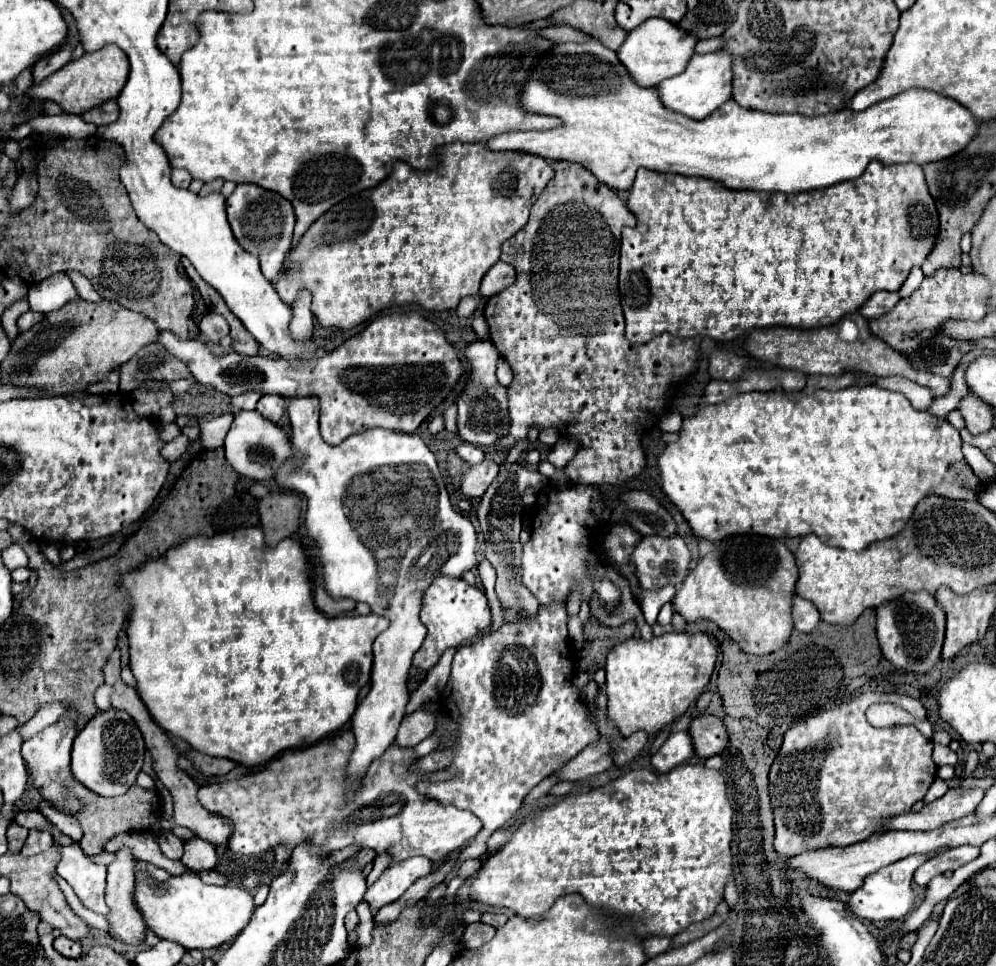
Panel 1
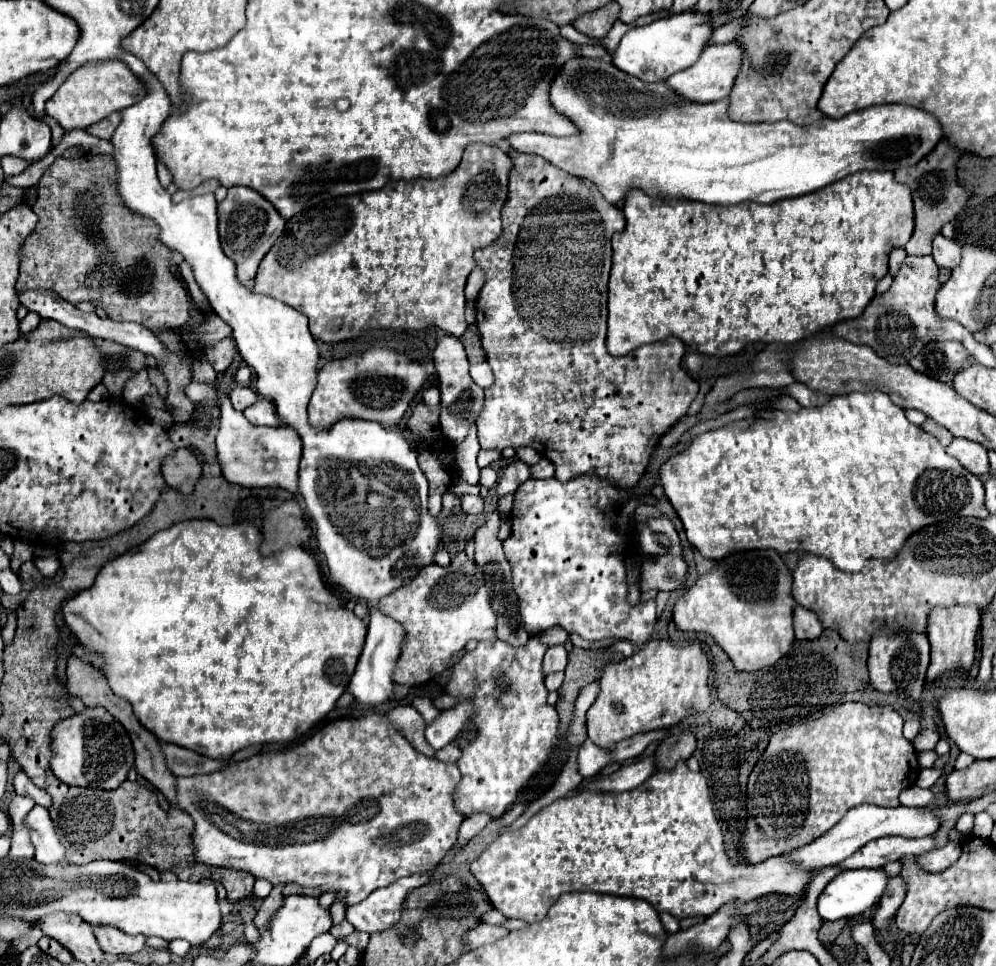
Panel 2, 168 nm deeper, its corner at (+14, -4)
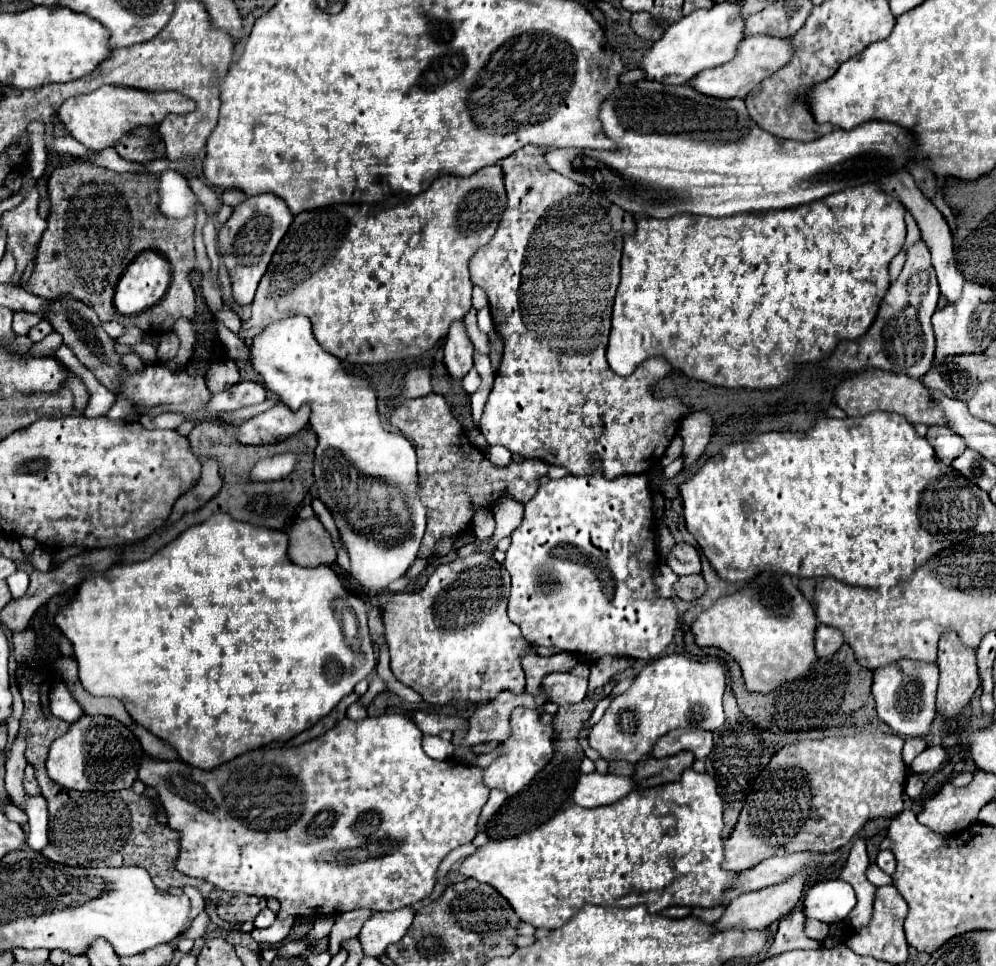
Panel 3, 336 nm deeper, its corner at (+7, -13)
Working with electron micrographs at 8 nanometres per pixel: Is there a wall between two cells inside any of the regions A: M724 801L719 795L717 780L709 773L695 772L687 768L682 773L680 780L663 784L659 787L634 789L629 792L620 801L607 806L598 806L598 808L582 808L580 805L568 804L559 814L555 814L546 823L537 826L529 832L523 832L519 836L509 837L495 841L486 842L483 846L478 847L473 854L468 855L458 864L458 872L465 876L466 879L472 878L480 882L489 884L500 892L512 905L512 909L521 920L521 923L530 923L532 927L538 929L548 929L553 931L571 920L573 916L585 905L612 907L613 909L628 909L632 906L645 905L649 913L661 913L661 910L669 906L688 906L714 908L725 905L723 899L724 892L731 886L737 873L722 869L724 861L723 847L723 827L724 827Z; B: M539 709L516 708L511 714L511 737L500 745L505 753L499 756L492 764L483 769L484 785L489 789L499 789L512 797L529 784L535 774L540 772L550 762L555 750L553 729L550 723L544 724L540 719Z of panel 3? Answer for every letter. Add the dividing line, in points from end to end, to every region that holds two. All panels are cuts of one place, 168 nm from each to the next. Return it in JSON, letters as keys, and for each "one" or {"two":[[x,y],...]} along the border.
{"A":"one","B":"one"}

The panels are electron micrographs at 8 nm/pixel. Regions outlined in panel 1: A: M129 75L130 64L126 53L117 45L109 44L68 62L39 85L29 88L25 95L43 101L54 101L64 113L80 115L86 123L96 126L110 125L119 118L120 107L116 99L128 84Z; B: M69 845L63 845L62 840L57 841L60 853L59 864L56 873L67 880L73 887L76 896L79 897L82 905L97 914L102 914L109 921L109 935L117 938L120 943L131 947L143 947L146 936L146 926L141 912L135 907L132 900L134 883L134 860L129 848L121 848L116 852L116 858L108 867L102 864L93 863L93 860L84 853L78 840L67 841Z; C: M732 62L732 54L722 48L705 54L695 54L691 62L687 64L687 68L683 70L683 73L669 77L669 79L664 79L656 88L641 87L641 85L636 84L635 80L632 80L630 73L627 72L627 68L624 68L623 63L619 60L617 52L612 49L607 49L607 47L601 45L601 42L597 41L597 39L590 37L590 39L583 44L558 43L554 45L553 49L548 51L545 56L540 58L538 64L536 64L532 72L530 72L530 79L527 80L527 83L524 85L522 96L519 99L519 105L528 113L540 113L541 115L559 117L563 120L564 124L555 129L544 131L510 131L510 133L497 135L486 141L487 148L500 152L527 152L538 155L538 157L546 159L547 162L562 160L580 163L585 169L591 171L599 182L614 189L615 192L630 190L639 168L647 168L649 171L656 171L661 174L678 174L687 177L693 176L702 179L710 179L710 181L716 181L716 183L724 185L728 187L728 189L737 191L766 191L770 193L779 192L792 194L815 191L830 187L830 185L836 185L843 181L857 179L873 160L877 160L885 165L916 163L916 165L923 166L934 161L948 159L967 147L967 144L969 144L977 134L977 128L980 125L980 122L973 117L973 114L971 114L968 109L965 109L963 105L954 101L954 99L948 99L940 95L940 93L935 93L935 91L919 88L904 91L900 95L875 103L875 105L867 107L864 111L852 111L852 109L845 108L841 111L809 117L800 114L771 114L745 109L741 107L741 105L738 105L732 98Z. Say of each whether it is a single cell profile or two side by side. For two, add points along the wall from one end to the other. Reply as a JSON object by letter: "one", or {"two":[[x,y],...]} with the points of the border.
{"A":{"two":[[115,100],[103,101],[79,114]]},"B":{"two":[[108,867],[106,869],[103,892],[104,902],[108,911],[105,916]]},"C":{"two":[[656,88],[659,99],[666,106],[692,119],[703,118],[731,98]]}}

